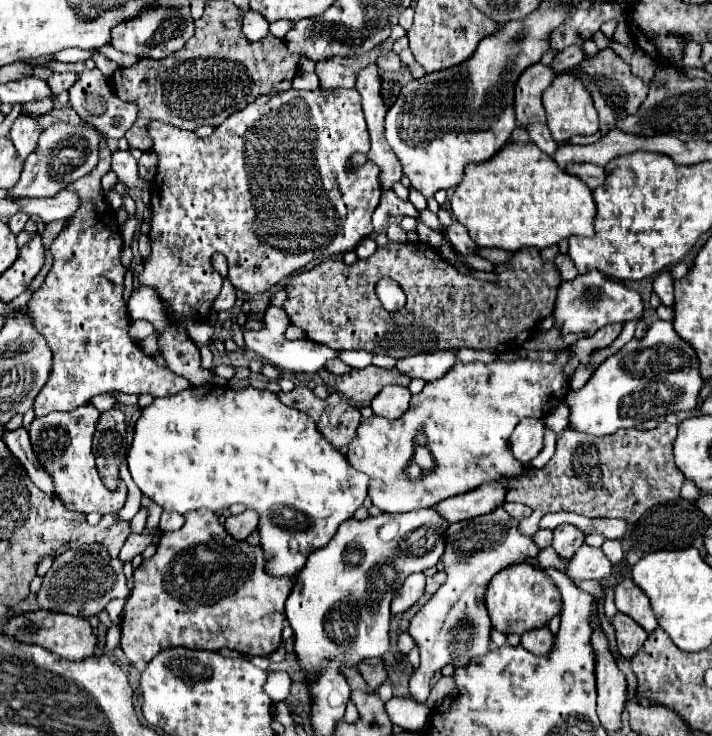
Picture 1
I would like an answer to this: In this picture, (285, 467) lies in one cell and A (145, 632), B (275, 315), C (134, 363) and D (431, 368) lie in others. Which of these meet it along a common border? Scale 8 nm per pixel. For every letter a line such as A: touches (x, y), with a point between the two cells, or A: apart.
A: touches (267, 571)
B: apart
C: touches (173, 394)
D: apart

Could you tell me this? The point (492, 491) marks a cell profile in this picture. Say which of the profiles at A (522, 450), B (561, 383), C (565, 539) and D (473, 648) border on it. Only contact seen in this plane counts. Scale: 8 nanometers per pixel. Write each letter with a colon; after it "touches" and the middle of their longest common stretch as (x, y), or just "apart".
A: apart
B: touches (473, 489)
C: apart
D: touches (476, 516)

